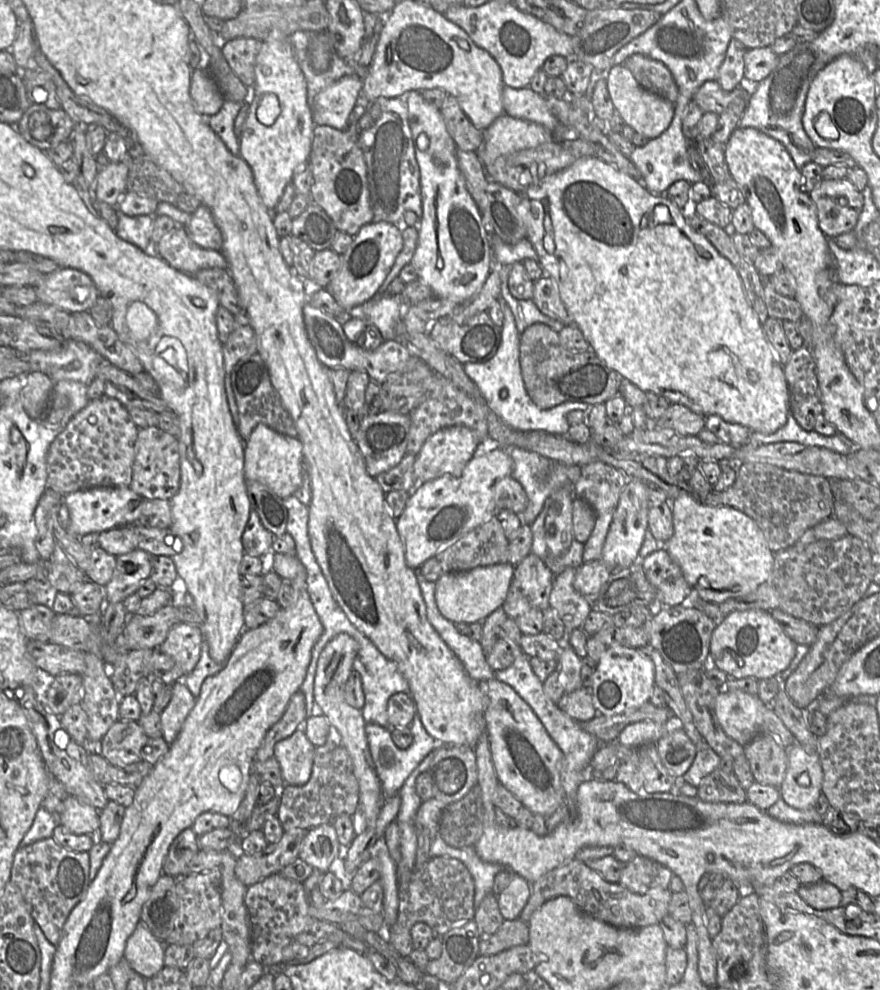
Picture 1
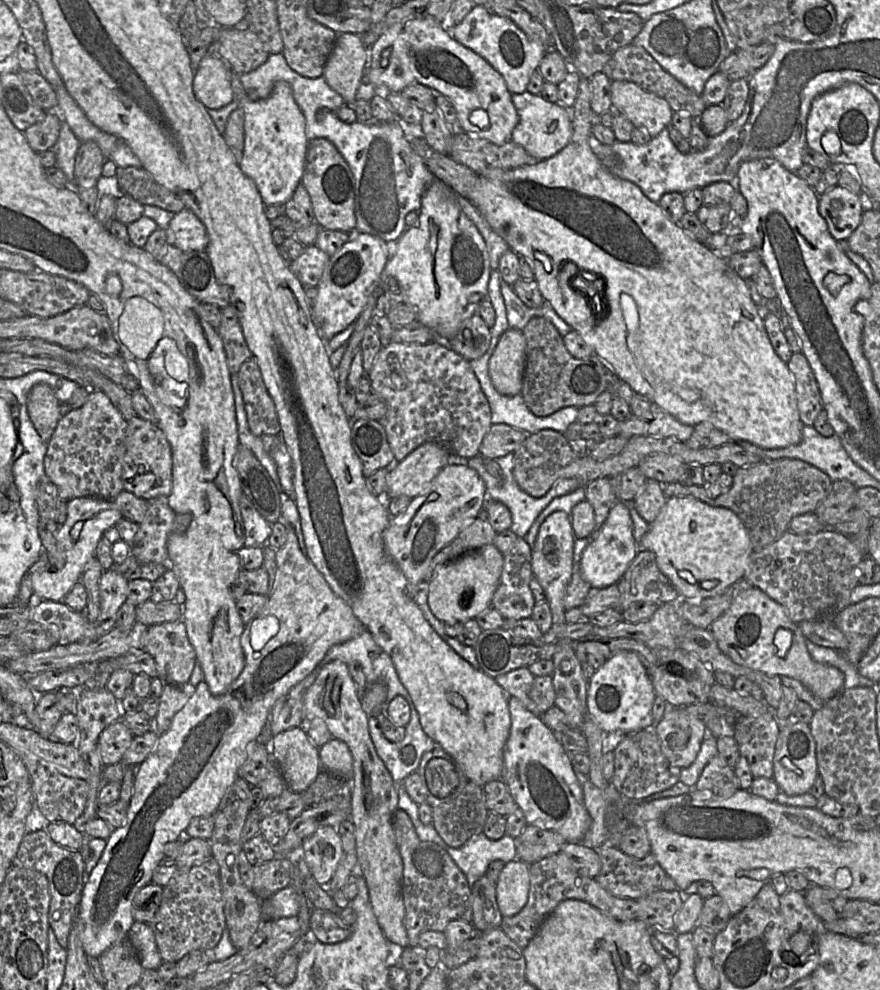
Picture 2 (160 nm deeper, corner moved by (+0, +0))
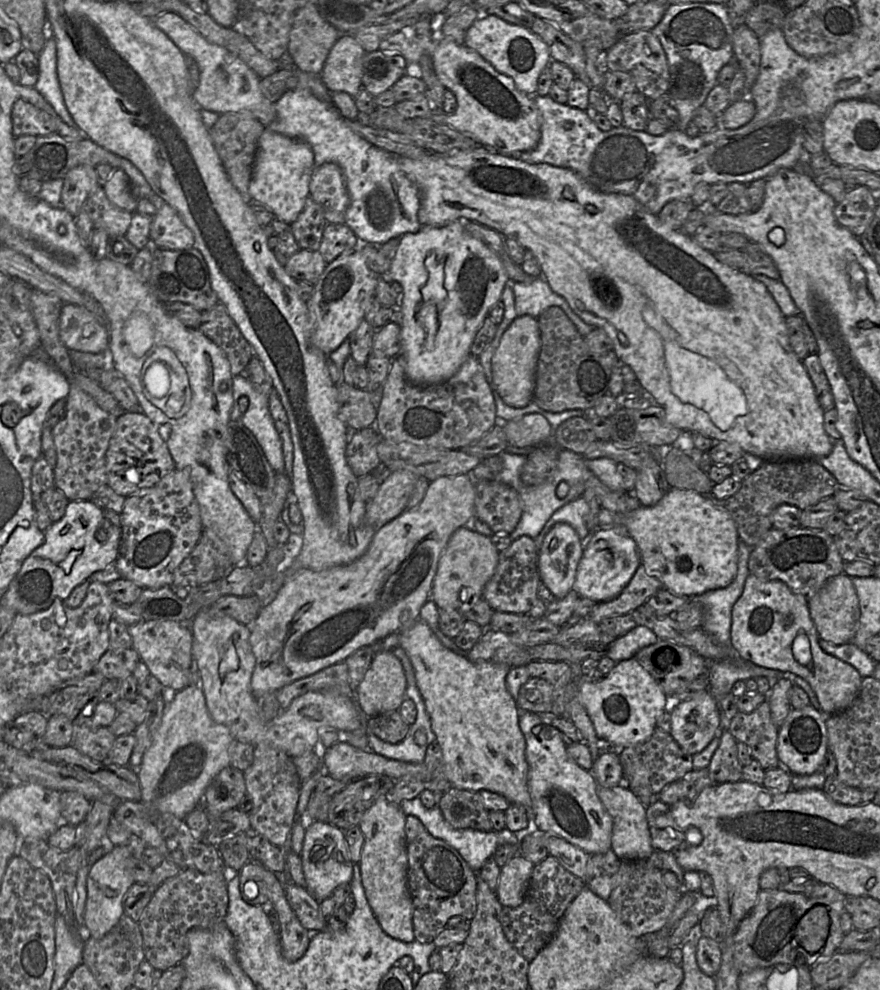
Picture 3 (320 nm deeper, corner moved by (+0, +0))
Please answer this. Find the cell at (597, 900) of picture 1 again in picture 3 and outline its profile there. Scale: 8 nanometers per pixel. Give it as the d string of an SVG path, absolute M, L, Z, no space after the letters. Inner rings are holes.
M548 855L534 865L523 903L515 908L502 908L503 932L510 944L529 963L550 942L564 912L584 887L584 880L565 869L555 857Z

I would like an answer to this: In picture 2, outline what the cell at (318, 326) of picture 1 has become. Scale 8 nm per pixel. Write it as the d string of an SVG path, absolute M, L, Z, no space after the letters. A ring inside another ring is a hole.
M390 341L377 355L368 378L373 393L380 395L387 403L387 412L380 421L396 462L404 460L418 446L428 441L445 446L460 458L470 459L480 455L482 441L493 425L491 407L470 361L456 353L447 343Z

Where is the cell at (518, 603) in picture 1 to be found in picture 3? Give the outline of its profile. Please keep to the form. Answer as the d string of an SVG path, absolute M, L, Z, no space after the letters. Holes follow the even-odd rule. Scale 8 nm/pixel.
M522 535L499 552L491 579L484 586L482 597L494 611L527 614L536 600L541 581L538 571L538 550L533 538Z

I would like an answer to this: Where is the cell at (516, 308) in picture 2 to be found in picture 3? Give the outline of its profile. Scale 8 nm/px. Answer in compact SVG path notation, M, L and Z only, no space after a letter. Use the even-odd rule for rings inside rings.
M542 275L529 281L512 283L512 290L517 317L530 315L537 318L551 306L558 306L574 323L582 336L585 337L595 329L573 312L567 301L551 289Z

